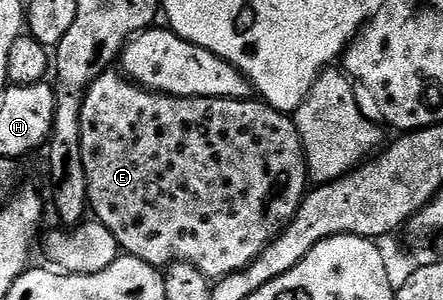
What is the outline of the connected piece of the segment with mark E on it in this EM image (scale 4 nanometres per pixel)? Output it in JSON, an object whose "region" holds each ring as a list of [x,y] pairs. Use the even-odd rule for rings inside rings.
{"region":[[[114,70],[103,72],[82,96],[80,114],[80,150],[86,171],[86,199],[93,219],[103,224],[116,238],[119,249],[162,270],[172,264],[191,264],[211,282],[223,280],[228,274],[244,270],[276,237],[290,225],[302,198],[308,191],[306,156],[302,153],[300,134],[287,113],[277,112],[254,98],[225,100],[224,98],[184,98],[165,96],[162,92],[147,92]]]}

